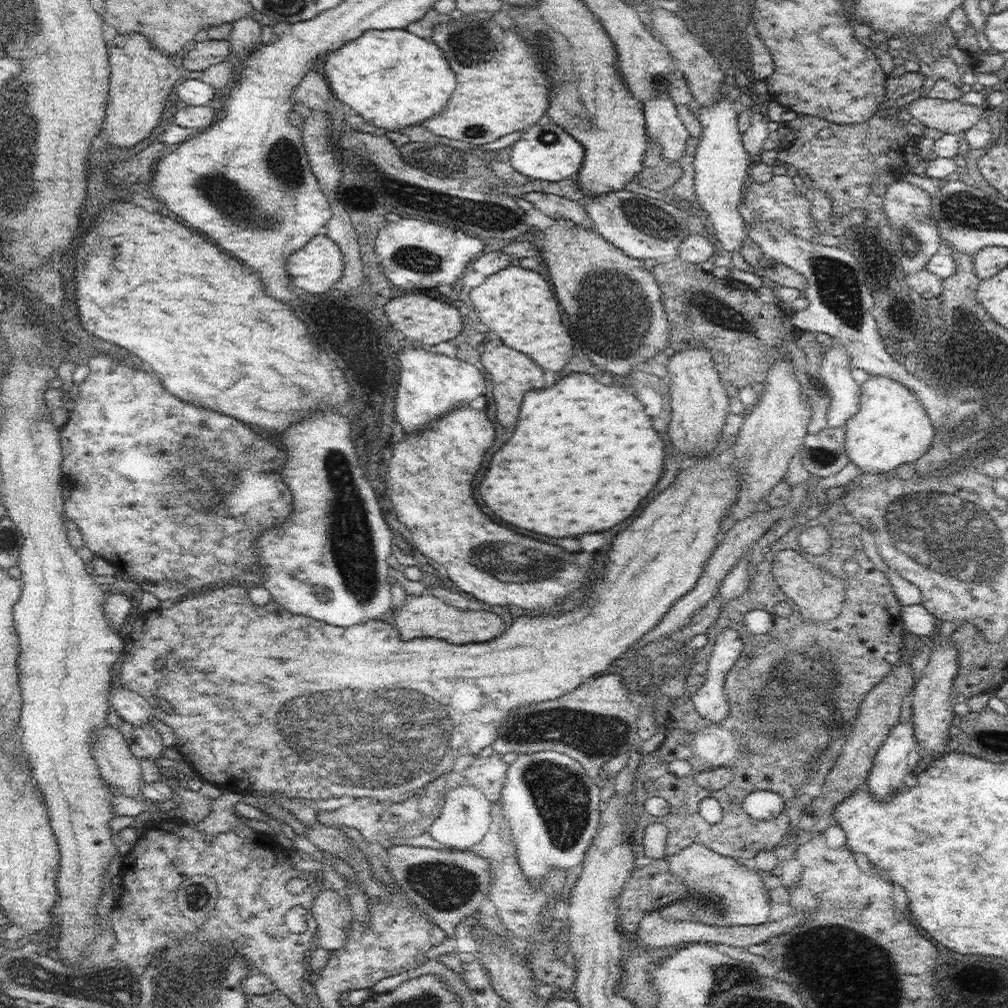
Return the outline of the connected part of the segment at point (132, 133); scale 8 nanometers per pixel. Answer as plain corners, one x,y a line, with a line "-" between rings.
139,32
117,35
107,42
107,49
109,50
109,89
105,119
100,133
110,136
109,144
122,148
134,146
152,134
152,130
161,122
165,102
172,94
174,86
185,78
185,71
174,66
165,53
158,50
146,36

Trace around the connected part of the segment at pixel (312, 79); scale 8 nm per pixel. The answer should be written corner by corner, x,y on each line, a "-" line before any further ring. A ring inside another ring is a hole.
311,69
295,86
293,95
291,96
292,104
304,104
310,110
323,110
326,108
328,113
332,113
331,105
334,101
334,94
324,74

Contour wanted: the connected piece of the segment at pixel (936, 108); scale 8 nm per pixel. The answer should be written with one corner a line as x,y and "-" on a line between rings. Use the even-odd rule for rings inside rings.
919,97
905,106
911,118
917,118
927,128
945,133
959,133
972,128
988,113
986,105
975,106
956,100

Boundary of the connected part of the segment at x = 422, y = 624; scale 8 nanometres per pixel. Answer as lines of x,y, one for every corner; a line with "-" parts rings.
432,592
407,594
402,606
394,612
392,623
405,641
434,637
456,645
489,642
506,629
504,620
498,614
481,609
478,605
472,610
463,611
446,604

